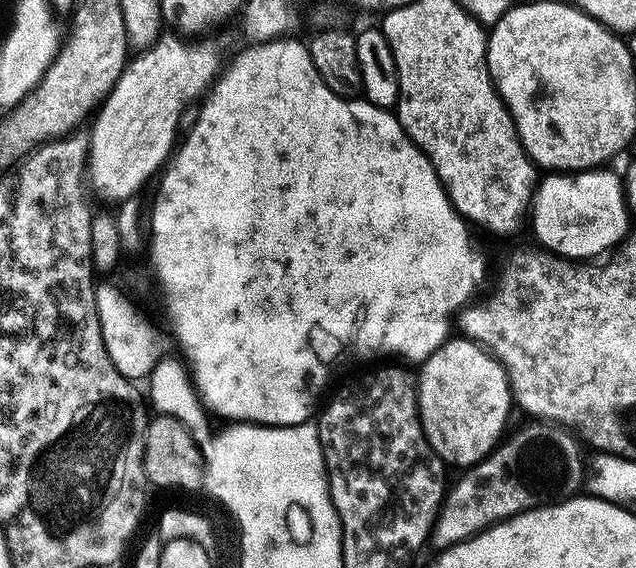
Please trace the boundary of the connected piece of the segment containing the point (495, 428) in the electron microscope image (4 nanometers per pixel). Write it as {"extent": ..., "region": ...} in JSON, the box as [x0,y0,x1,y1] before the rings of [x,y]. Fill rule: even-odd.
{"extent":[418,338,513,469],"region":[[[448,338],[418,368],[419,420],[444,464],[468,469],[486,459],[504,438],[513,396],[505,369],[495,356],[472,339],[455,338]]]}

